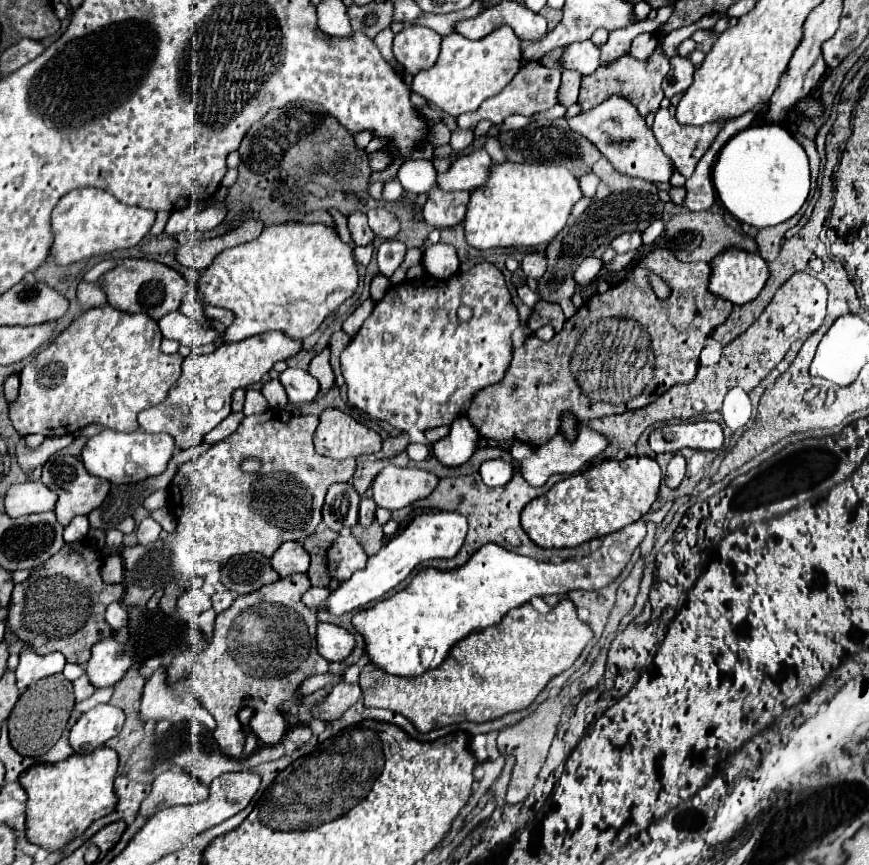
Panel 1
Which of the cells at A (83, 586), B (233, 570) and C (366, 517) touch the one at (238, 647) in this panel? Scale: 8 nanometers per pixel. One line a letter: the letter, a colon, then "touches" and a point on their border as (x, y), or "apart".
A: apart
B: touches (259, 588)
C: apart

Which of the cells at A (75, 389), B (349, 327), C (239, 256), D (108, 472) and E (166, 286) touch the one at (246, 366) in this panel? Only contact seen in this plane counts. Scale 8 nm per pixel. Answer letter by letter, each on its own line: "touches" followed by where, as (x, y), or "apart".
A: touches (165, 396)
B: apart
C: touches (262, 333)
D: touches (161, 432)
E: apart

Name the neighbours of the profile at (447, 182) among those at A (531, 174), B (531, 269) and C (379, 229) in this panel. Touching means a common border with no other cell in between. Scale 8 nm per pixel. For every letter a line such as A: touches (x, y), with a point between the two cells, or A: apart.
A: touches (483, 180)
B: apart
C: apart

